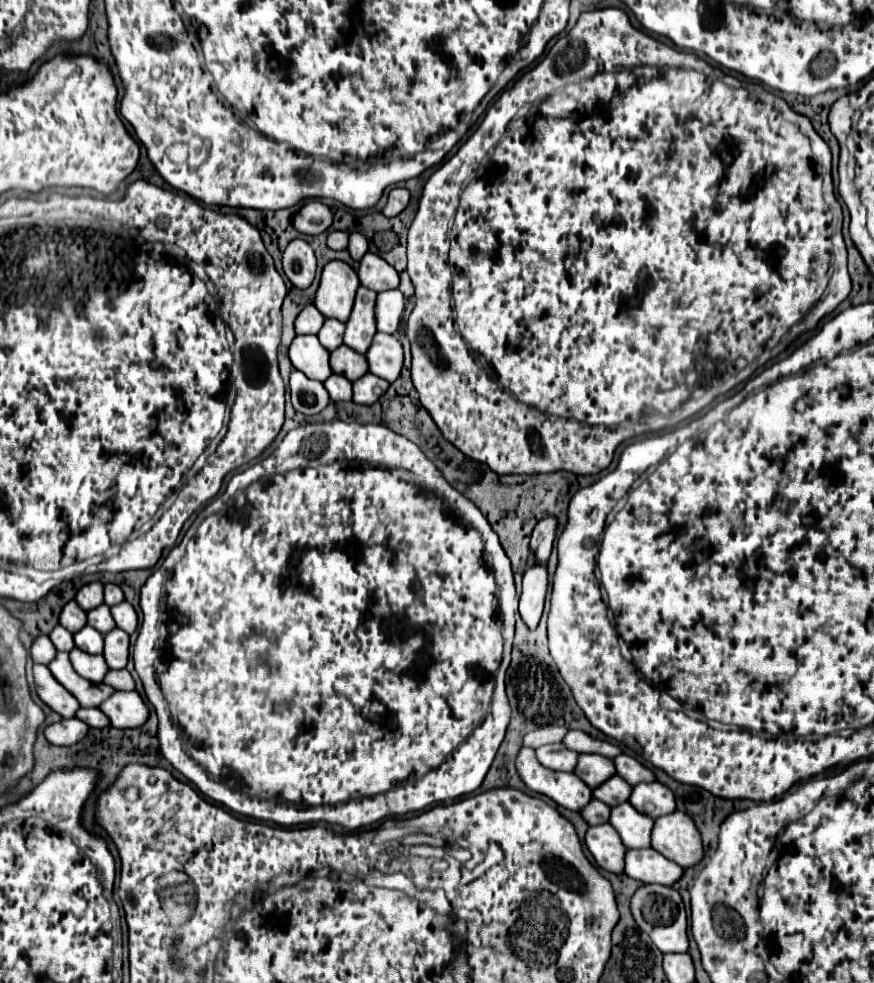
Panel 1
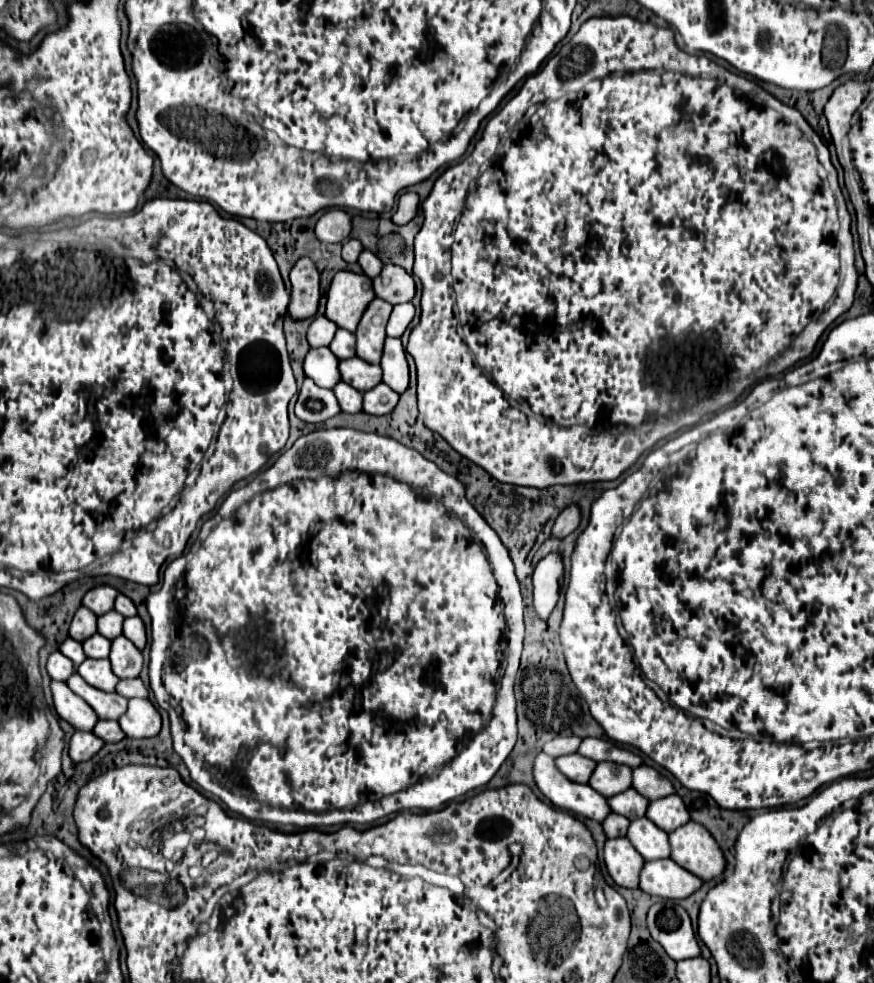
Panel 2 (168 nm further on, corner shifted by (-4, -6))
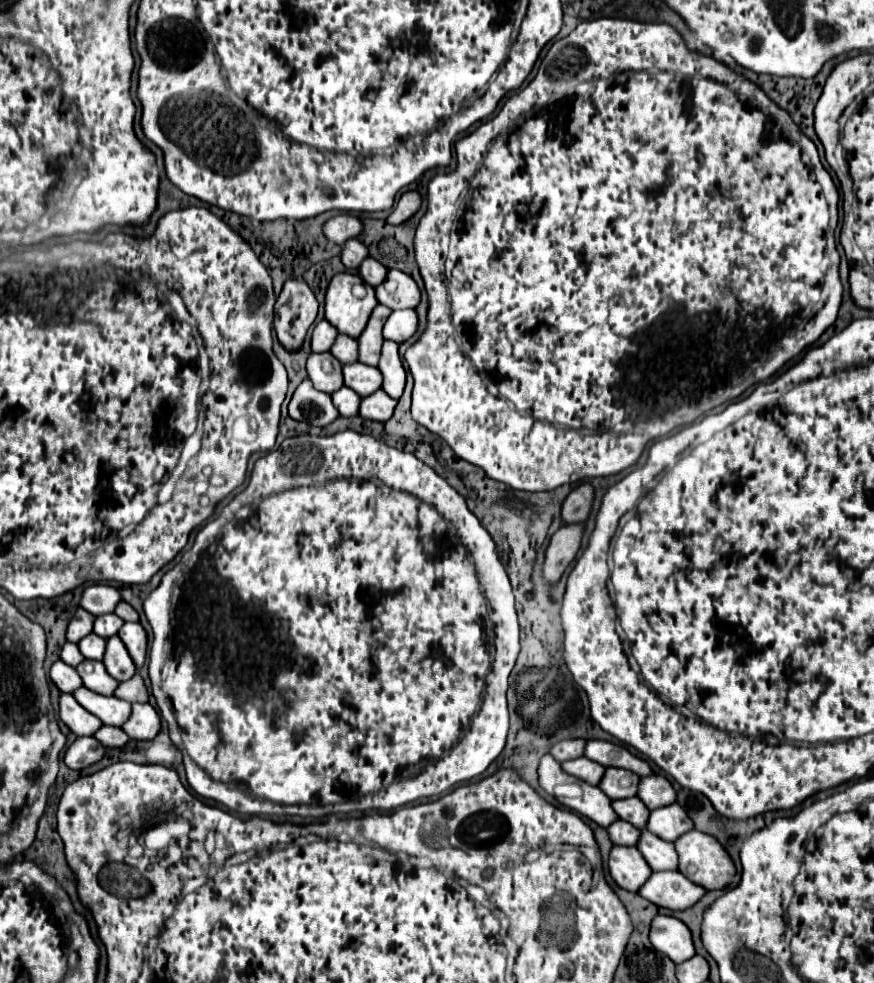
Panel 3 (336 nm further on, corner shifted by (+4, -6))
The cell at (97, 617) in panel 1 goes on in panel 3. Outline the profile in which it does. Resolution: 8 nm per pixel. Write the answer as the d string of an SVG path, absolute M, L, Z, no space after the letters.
M103 614L103 616L97 616L97 618L95 618L95 628L93 628L93 632L107 640L107 638L115 636L121 626L123 626L123 620L121 620L117 614Z

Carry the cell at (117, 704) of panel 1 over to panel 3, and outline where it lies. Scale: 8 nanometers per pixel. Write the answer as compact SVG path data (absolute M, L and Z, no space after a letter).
M133 704L129 720L121 728L133 740L153 740L161 728L161 718L151 704Z

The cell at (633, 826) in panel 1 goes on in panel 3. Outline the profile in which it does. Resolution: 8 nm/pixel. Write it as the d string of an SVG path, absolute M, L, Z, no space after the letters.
M647 828L641 830L637 850L643 854L651 870L677 870L677 852L673 844L657 838Z

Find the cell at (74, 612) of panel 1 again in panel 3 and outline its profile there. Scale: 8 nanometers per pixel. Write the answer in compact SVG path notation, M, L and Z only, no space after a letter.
M79 608L75 612L75 616L73 616L73 620L67 626L67 640L69 642L79 642L87 634L91 634L93 632L93 620L95 620L93 614L89 614L83 608Z

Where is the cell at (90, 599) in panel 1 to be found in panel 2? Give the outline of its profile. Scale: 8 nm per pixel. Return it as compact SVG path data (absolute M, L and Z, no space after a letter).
M95 586L91 588L85 598L83 598L83 606L93 610L97 616L113 610L113 600L117 598L117 590L113 586Z

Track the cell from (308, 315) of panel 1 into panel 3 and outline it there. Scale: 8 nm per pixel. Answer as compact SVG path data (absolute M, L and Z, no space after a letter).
M327 320L317 322L313 328L313 336L311 336L311 350L313 352L327 352L331 348L331 344L335 342L337 334L339 334L337 328L333 328Z

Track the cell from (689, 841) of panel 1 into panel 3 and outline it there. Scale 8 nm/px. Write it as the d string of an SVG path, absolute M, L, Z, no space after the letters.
M689 830L675 840L679 872L705 890L725 888L735 876L735 866L721 844L699 830Z

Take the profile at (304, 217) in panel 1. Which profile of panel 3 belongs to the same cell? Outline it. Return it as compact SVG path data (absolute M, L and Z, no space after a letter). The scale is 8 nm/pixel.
M339 214L323 224L323 236L333 244L343 244L349 238L357 238L361 232L361 220L349 214Z

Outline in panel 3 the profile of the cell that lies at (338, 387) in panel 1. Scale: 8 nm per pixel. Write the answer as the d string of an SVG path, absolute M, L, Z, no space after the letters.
M347 386L339 388L337 392L331 394L331 398L333 398L333 404L339 408L341 416L357 416L359 414L361 396L357 392L353 392L351 388L347 388Z

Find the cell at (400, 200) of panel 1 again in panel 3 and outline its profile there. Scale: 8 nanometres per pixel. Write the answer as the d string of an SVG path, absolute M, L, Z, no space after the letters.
M405 192L405 194L399 198L395 210L389 214L387 222L389 222L389 224L401 224L401 222L405 222L407 218L411 218L411 216L419 210L419 206L421 206L421 196L419 196L417 192Z

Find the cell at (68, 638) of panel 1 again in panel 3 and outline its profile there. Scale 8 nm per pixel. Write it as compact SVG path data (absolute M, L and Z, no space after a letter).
M67 642L67 644L63 646L63 650L61 650L61 660L63 660L65 664L69 664L69 666L77 666L77 664L81 664L85 658L81 656L77 644Z

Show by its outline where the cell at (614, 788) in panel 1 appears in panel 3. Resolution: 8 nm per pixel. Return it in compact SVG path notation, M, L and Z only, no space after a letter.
M637 796L623 798L623 800L613 800L611 806L621 820L627 820L635 828L645 828L645 820L649 818L649 808Z

